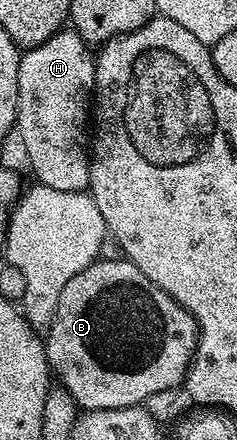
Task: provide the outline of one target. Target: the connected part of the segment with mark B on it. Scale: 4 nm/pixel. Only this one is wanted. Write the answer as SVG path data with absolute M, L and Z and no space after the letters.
M100 258L85 270L81 270L81 274L77 274L77 278L69 278L65 290L61 290L61 302L57 302L57 314L45 333L48 366L57 377L58 383L73 397L80 409L89 412L106 408L134 408L142 405L151 394L182 385L187 379L187 369L190 368L191 360L195 356L197 341L199 341L199 328L195 324L195 317L191 315L190 310L181 307L172 296L165 294L165 290L161 290L161 286L149 282L149 278L145 278L145 274L141 274L141 270L137 270L135 263L126 258Z

